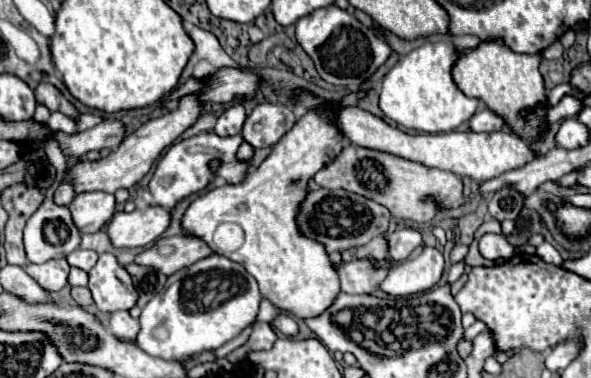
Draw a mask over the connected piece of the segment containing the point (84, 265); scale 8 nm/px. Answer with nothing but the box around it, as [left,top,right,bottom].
[67,250,99,270]

